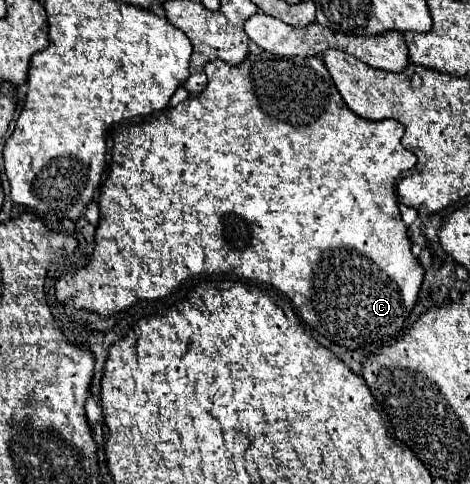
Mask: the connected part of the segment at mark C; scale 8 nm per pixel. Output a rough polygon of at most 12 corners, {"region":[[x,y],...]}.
{"region":[[319,57],[205,65],[113,129],[113,317],[255,279],[345,349],[401,335],[417,157]]}

